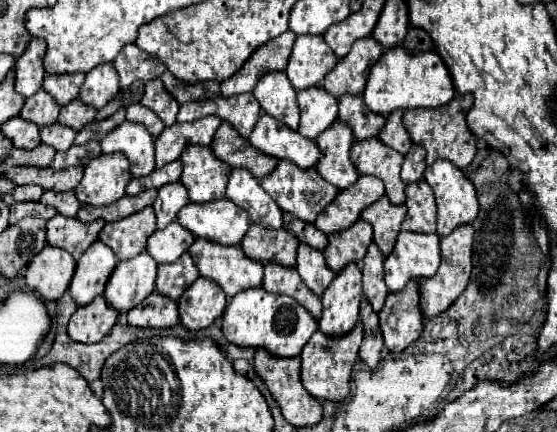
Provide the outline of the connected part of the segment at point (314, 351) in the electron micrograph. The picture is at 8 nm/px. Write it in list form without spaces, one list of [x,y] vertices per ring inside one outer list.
[[[361,322],[343,336],[325,336],[321,330],[317,330],[311,340],[305,344],[301,352],[301,380],[305,390],[321,400],[335,400],[341,402],[351,394],[351,370],[357,360],[357,350],[363,340],[363,328]]]

